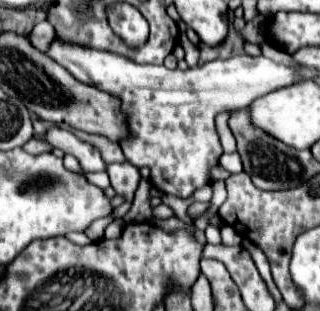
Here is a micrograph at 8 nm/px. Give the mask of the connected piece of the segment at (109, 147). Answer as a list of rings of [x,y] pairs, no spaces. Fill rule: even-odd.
[[[76,128],[72,130],[72,134],[78,136],[80,140],[84,140],[84,142],[88,142],[88,144],[94,144],[94,146],[100,150],[102,160],[104,160],[106,164],[112,164],[112,162],[124,162],[124,160],[126,160],[124,154],[122,154],[122,150],[120,150],[120,144],[108,140],[106,136],[100,136],[100,134],[88,134],[88,132],[76,130]]]

